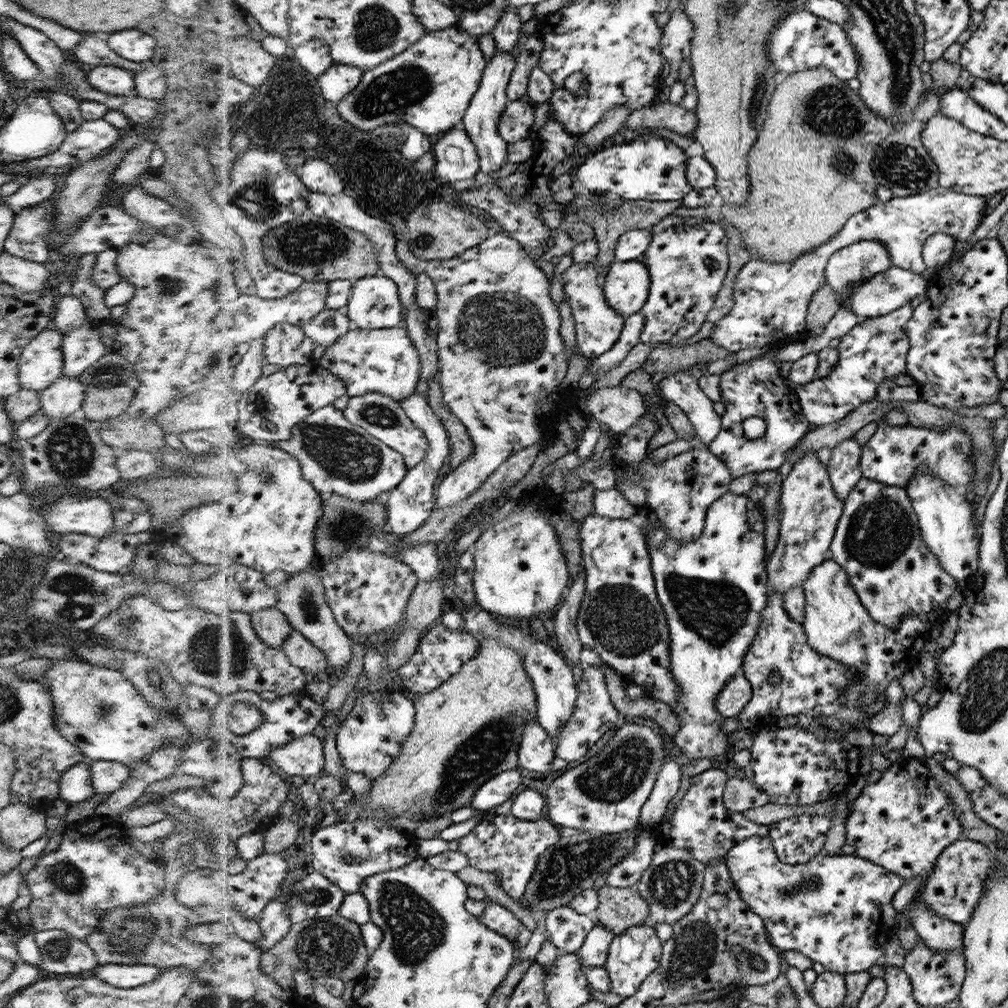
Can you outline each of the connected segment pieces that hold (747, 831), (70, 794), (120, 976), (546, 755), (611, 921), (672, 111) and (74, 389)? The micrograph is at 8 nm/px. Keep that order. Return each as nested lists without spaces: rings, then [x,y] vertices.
[[[706,770],[690,778],[686,795],[678,803],[672,814],[672,829],[661,840],[670,843],[673,847],[684,849],[696,860],[709,864],[728,854],[735,844],[751,836],[766,836],[768,825],[756,824],[745,818],[743,813],[732,812],[722,806],[722,792],[726,790],[728,775],[722,770]]]
[[[82,760],[68,768],[59,784],[59,798],[67,803],[80,803],[92,797],[94,790],[90,773],[90,761]]]
[[[104,964],[96,968],[96,977],[117,988],[134,988],[154,982],[162,970],[150,964]]]
[[[537,720],[527,722],[521,731],[523,740],[519,746],[518,767],[530,771],[550,771],[555,757],[555,740]]]
[[[606,884],[597,890],[597,895],[599,905],[593,915],[595,922],[616,935],[650,919],[650,904],[634,887],[614,888]]]
[[[668,100],[631,111],[624,125],[642,132],[665,128],[685,135],[697,128],[697,117],[694,111],[686,110],[681,104],[675,105]]]
[[[62,375],[46,390],[39,392],[41,409],[51,419],[62,419],[76,413],[85,397],[85,386],[78,376]]]

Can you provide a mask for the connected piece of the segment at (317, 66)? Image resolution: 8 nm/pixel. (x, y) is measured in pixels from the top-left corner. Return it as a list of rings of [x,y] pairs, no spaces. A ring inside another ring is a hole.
[[[321,39],[298,47],[295,56],[300,60],[300,64],[305,67],[312,75],[323,76],[334,67],[334,57],[330,46],[326,45]]]

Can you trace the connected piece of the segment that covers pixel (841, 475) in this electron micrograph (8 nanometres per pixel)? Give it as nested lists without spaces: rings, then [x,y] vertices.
[[[854,438],[832,447],[832,456],[826,466],[837,496],[846,501],[854,486],[862,481],[860,457],[862,446]]]

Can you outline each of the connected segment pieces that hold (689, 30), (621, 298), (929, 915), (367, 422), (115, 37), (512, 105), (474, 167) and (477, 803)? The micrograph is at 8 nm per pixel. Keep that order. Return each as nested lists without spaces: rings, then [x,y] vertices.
[[[680,7],[671,12],[670,21],[664,28],[664,35],[660,48],[663,56],[670,63],[670,74],[663,85],[671,87],[678,81],[678,69],[691,61],[691,39],[695,35],[694,23]]]
[[[638,259],[614,261],[604,280],[608,303],[627,318],[646,306],[651,290],[651,275],[647,265]]]
[[[922,888],[913,896],[910,905],[914,905],[914,930],[919,934],[919,938],[926,941],[926,944],[932,948],[936,953],[944,953],[945,955],[951,954],[952,951],[962,950],[963,944],[963,931],[964,925],[956,923],[955,921],[948,920],[943,916],[940,916],[937,912],[932,909],[925,907],[919,901],[919,893]]]
[[[381,392],[355,396],[351,398],[344,412],[348,420],[369,430],[376,438],[395,448],[398,452],[404,453],[410,469],[422,463],[432,448],[431,438],[424,432],[423,428],[415,423],[415,420],[412,420],[411,416],[408,416],[401,402],[394,397]]]
[[[124,29],[105,35],[113,52],[134,63],[150,62],[156,50],[156,40],[134,29]]]
[[[527,99],[510,101],[499,120],[499,134],[503,140],[514,144],[532,136],[535,110],[536,106]]]
[[[465,125],[441,136],[434,152],[437,158],[435,174],[448,183],[473,178],[481,168],[479,152],[468,137]]]
[[[516,768],[500,773],[494,779],[487,780],[476,792],[476,795],[472,796],[469,805],[471,810],[488,815],[490,808],[500,806],[512,796],[512,792],[520,786],[520,782],[522,782],[522,776],[520,776],[520,771],[516,770]]]

